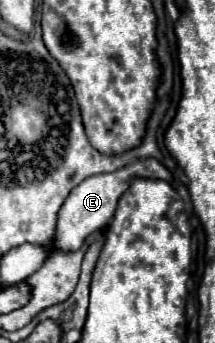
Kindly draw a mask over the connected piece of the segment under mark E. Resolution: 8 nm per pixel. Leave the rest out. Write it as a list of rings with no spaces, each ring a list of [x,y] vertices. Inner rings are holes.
[[[138,159],[118,171],[112,173],[100,173],[100,175],[92,175],[90,179],[84,179],[78,187],[74,187],[68,195],[68,199],[64,201],[60,215],[58,215],[58,227],[56,227],[56,241],[52,247],[58,247],[62,251],[76,251],[82,247],[84,239],[110,225],[116,205],[122,197],[122,193],[130,187],[130,183],[138,177],[150,177],[150,179],[164,179],[170,181],[172,175],[168,173],[168,169],[164,169],[164,165],[158,159]]]

